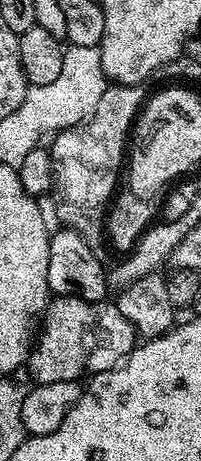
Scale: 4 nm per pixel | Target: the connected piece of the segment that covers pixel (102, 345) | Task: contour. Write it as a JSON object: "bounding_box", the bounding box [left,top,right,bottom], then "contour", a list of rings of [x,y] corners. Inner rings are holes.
{"bounding_box":[27,295,139,384],"contour":[[[76,295],[54,296],[39,325],[35,344],[29,351],[27,370],[36,384],[77,381],[86,375],[116,369],[126,355],[133,352],[139,334],[131,322],[123,319],[116,304],[105,299]]]}

